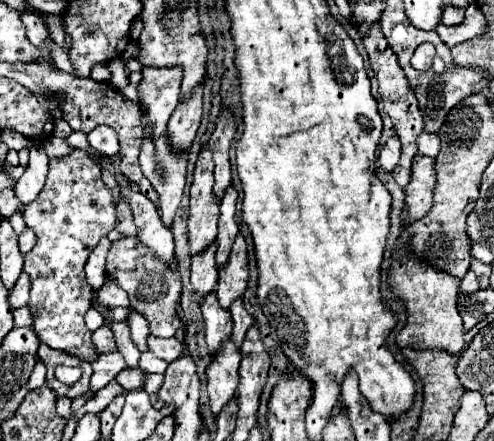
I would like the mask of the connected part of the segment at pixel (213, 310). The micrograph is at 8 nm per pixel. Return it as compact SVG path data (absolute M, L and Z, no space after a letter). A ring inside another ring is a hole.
M211 292L209 300L203 300L201 312L205 320L205 340L209 344L209 350L215 352L221 346L221 342L231 336L231 330L233 330L231 312L221 308L215 292Z

